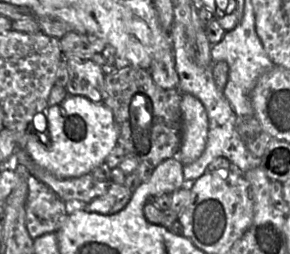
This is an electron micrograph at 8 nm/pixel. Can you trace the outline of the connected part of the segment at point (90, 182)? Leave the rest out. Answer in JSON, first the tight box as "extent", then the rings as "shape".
{"extent":[17,145,109,204],"shape":[[[17,145],[17,162],[33,177],[53,190],[64,202],[78,201],[88,204],[105,194],[109,188],[108,180],[99,181],[91,173],[70,179],[56,177],[37,165],[21,145]]]}

